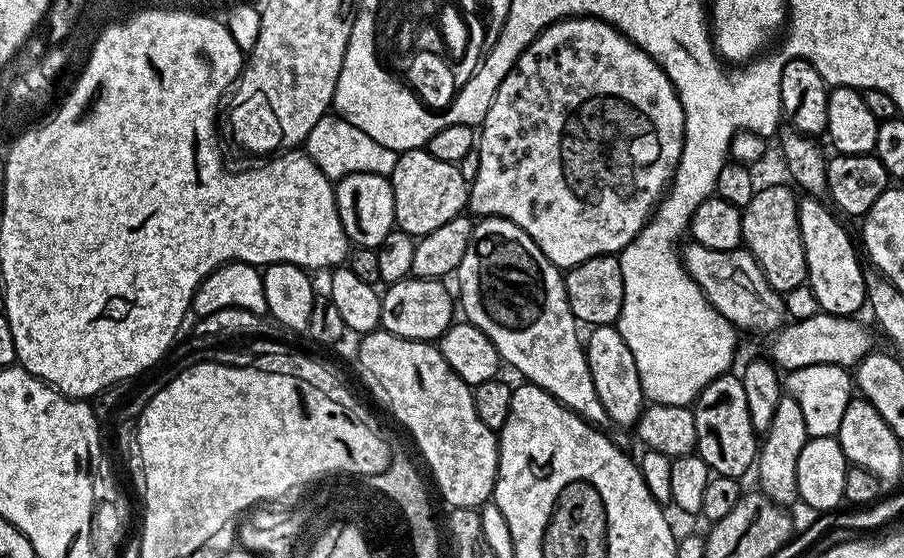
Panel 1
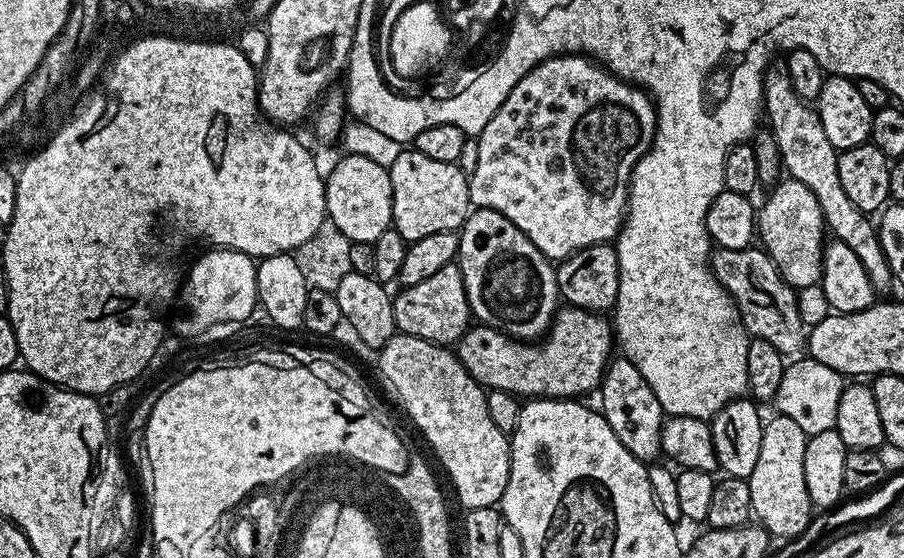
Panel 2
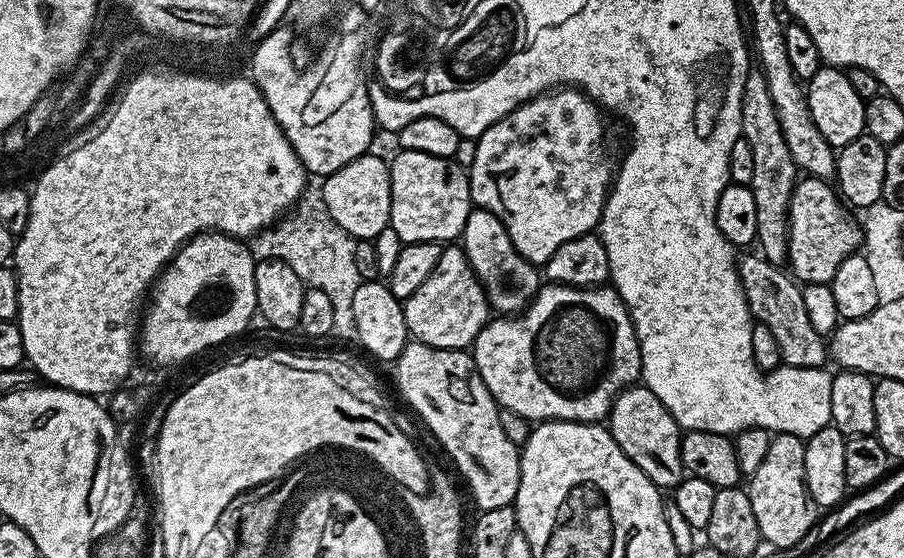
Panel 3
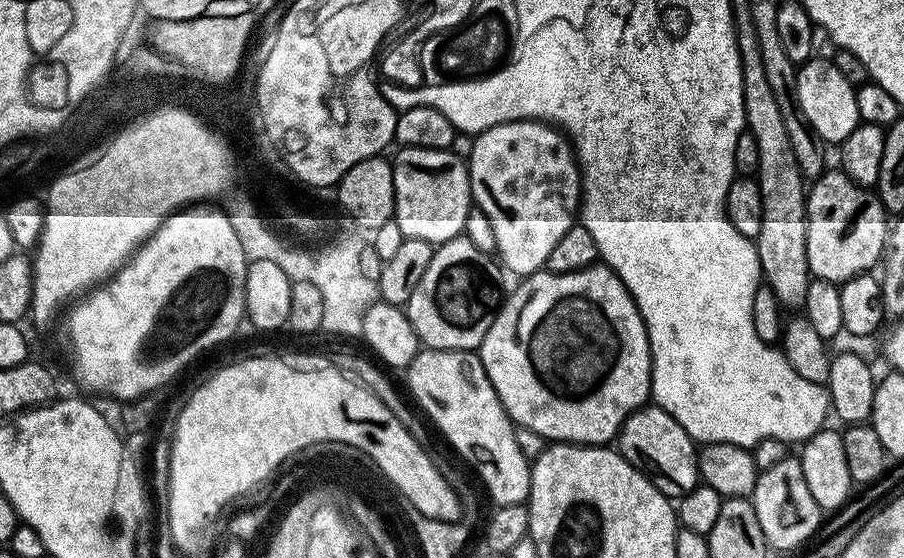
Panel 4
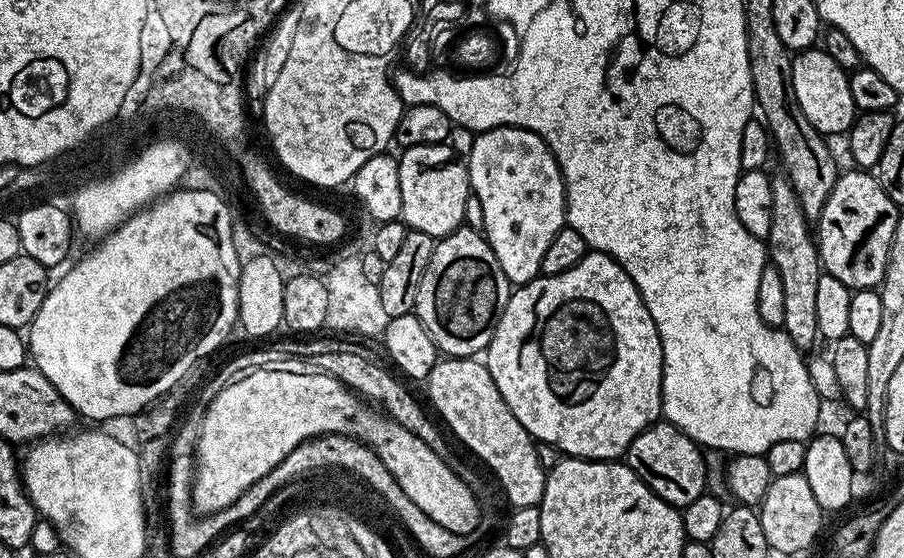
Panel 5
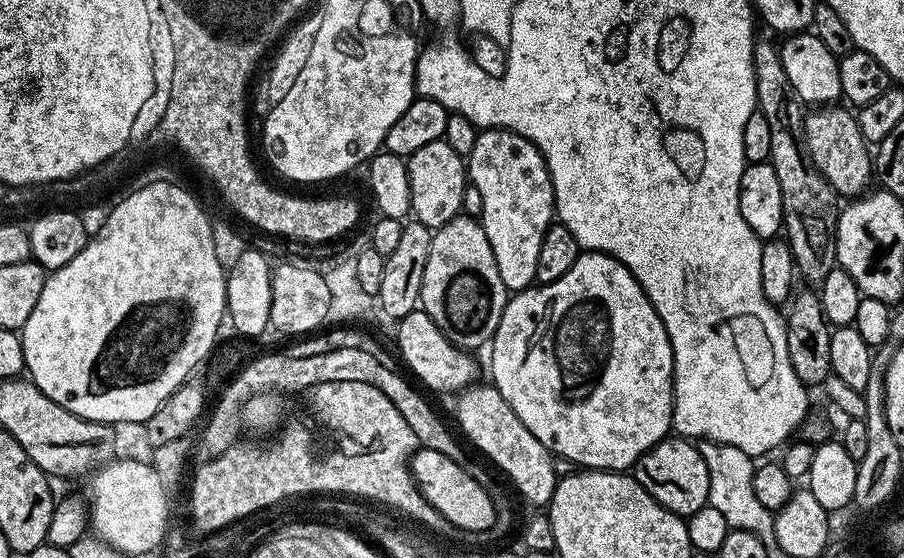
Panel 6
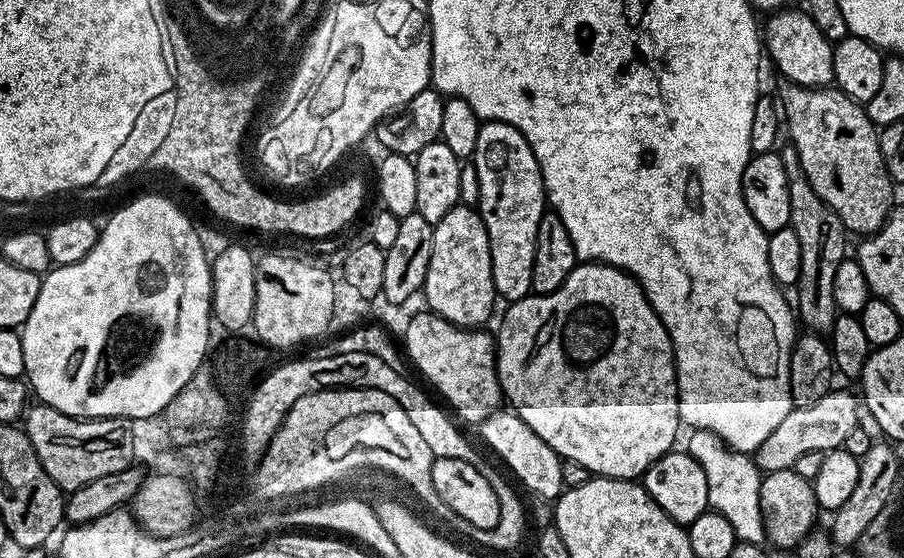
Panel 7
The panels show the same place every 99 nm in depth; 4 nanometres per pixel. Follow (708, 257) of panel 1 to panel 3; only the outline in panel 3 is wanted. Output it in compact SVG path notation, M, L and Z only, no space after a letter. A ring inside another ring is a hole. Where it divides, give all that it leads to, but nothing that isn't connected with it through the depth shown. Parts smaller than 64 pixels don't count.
M743 255L737 261L744 297L747 298L753 319L769 327L778 343L781 363L785 367L804 371L823 367L828 358L828 346L825 337L818 334L807 317L799 283L789 273L784 274L779 265L769 263L761 255L755 255Z

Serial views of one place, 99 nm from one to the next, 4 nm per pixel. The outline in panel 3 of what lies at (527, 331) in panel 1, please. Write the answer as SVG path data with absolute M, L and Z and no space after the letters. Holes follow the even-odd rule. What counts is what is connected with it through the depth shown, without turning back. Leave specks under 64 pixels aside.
M474 208L467 216L466 226L460 235L460 246L467 255L480 283L483 284L485 292L488 294L489 307L500 314L518 314L531 303L533 297L540 289L539 269L522 258L517 252L517 248L510 242L510 236L500 219L493 212L484 209Z

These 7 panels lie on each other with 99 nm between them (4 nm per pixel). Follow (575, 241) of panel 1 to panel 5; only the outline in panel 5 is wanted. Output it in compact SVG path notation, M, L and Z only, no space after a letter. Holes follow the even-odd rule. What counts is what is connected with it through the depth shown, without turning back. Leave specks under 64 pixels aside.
M491 128L489 132L476 136L466 163L471 195L482 202L482 232L494 250L494 258L498 258L498 266L502 266L509 284L519 286L530 283L540 275L540 263L542 254L546 254L546 246L554 242L554 234L558 234L558 230L566 224L564 176L560 173L554 154L536 132L525 128Z

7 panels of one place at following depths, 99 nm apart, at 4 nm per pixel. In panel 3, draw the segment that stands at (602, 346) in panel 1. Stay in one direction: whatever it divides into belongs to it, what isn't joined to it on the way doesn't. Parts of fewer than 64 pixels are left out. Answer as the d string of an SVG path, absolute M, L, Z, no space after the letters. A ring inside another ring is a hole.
M623 388L606 417L606 427L614 442L618 442L622 454L626 454L626 458L630 458L630 462L634 462L634 466L638 466L638 470L642 470L642 474L646 474L646 478L650 478L657 488L674 490L684 481L686 473L680 449L682 429L670 410L662 406L662 402L649 388Z

